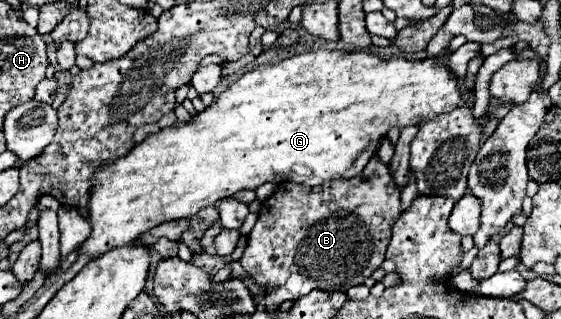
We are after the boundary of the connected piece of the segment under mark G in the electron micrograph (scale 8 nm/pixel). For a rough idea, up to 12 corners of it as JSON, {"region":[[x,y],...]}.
{"region":[[434,59],[258,65],[92,177],[104,255],[262,183],[362,173],[460,105]]}

